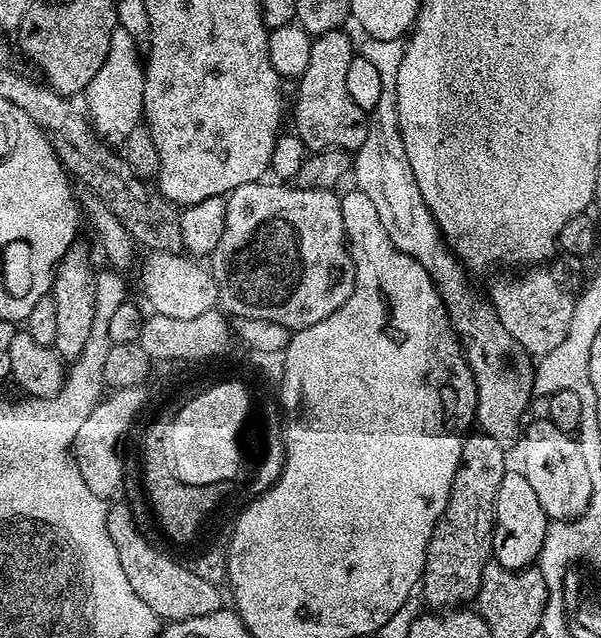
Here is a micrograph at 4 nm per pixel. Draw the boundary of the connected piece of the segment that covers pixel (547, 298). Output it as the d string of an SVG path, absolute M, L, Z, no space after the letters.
M530 268L523 278L515 282L498 282L488 293L488 301L493 306L500 324L508 328L508 336L527 355L534 354L535 359L543 358L552 348L557 348L568 336L568 324L572 324L575 295L560 288L550 275L549 269Z

